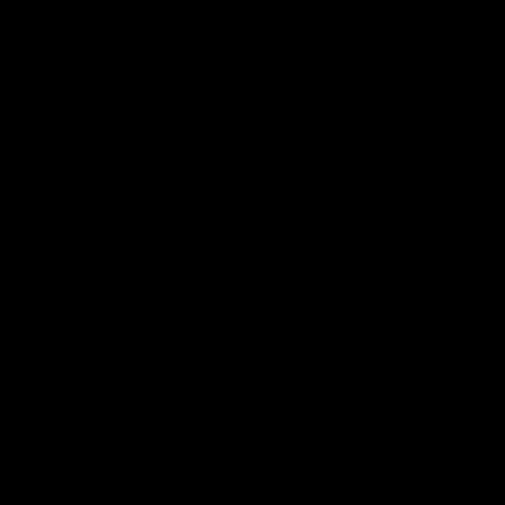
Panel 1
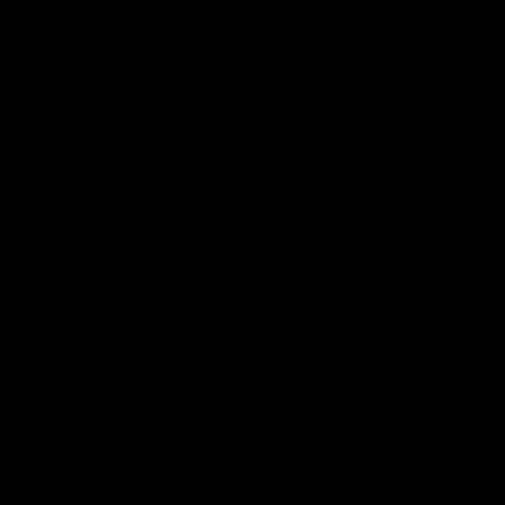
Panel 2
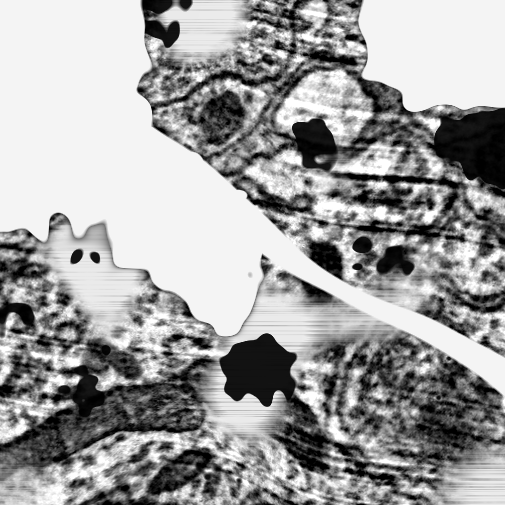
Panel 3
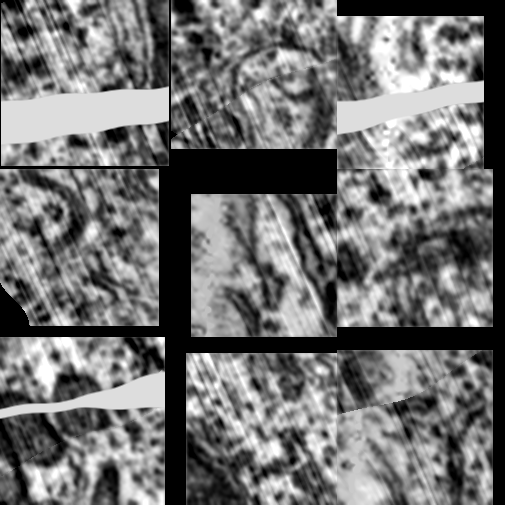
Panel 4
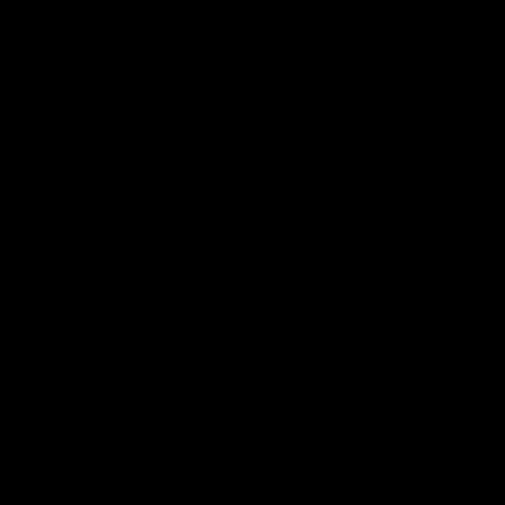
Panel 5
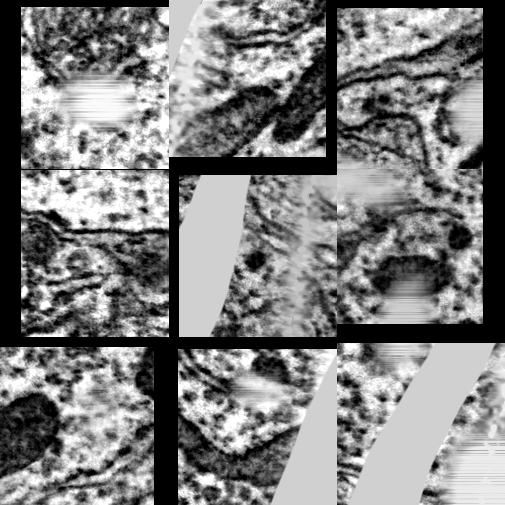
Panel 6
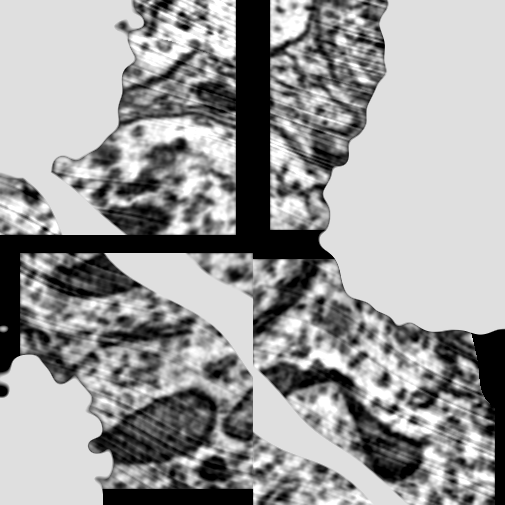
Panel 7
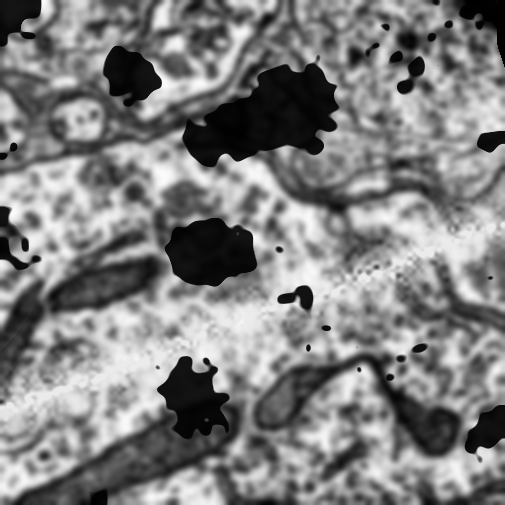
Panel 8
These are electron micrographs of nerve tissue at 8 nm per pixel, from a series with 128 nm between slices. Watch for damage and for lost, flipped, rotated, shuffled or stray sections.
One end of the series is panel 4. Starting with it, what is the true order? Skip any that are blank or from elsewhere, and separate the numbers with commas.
4, 3, 6, 7, 8

